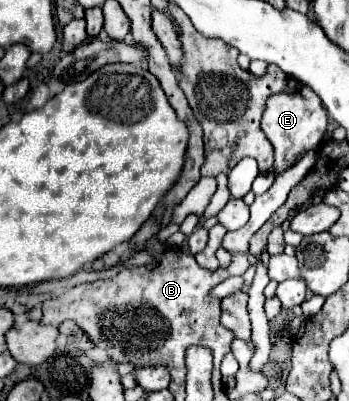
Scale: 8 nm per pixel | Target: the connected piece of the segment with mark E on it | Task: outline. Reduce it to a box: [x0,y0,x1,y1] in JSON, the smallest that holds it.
[261,78,327,172]

